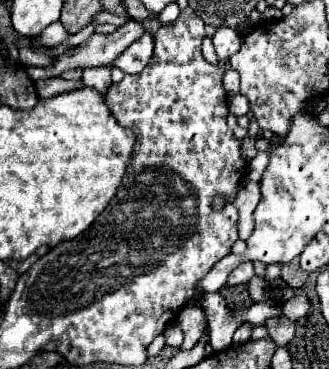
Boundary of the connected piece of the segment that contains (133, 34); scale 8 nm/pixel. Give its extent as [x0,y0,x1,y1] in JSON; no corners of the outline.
[28,20,146,80]

